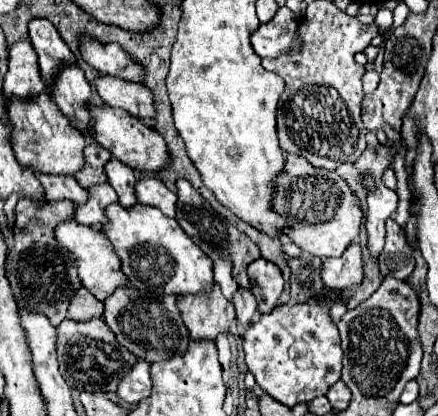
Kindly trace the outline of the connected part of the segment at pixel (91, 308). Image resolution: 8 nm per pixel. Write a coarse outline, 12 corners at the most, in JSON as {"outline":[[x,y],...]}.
{"outline":[[87,288],[71,298],[71,320],[101,318],[101,304]]}

